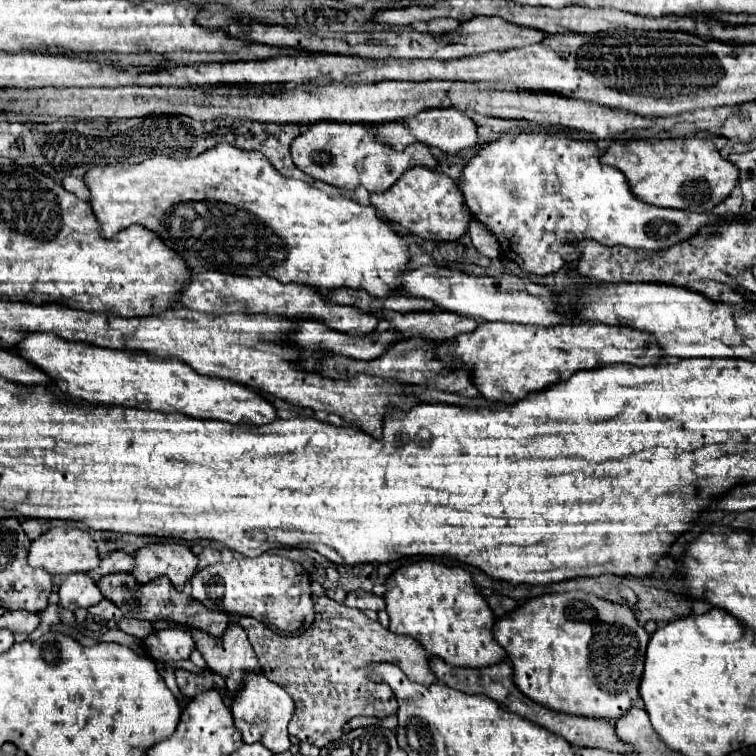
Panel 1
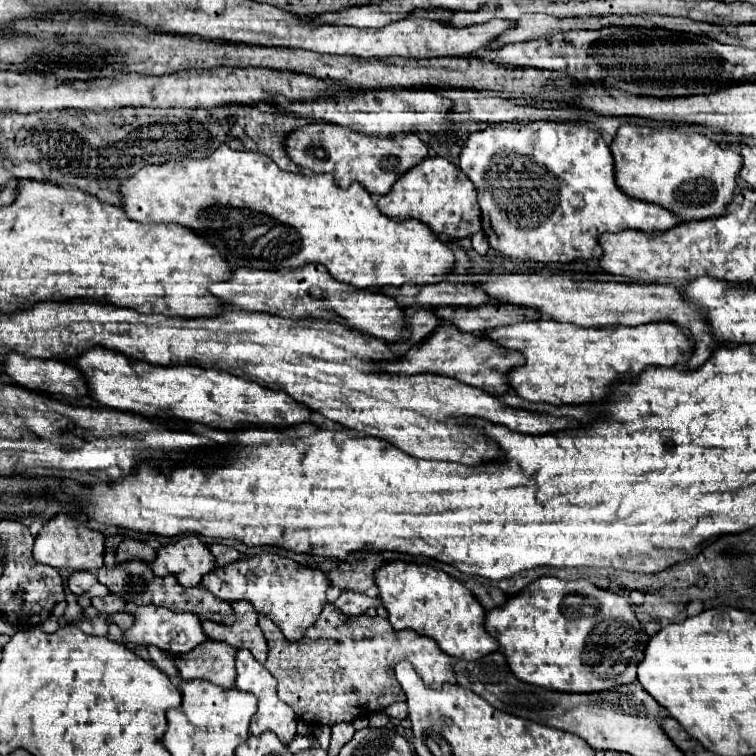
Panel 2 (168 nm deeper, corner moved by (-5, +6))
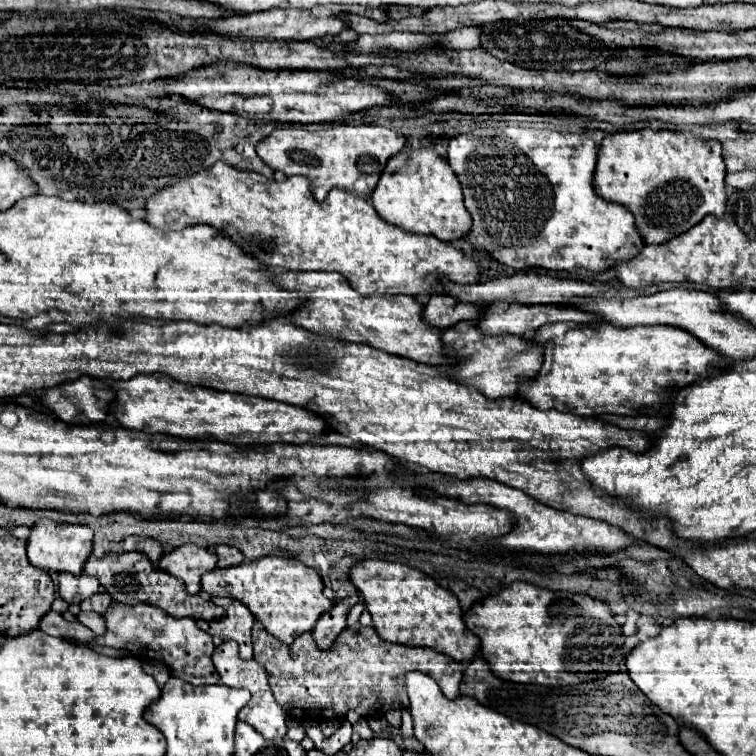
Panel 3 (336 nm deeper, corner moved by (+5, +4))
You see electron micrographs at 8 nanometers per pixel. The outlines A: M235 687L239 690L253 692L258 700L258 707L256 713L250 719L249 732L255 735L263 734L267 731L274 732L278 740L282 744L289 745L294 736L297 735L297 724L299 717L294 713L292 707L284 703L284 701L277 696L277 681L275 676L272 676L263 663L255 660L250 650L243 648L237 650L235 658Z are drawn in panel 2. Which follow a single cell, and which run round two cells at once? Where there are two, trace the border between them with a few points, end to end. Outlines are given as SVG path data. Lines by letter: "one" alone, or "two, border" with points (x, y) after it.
A: one

